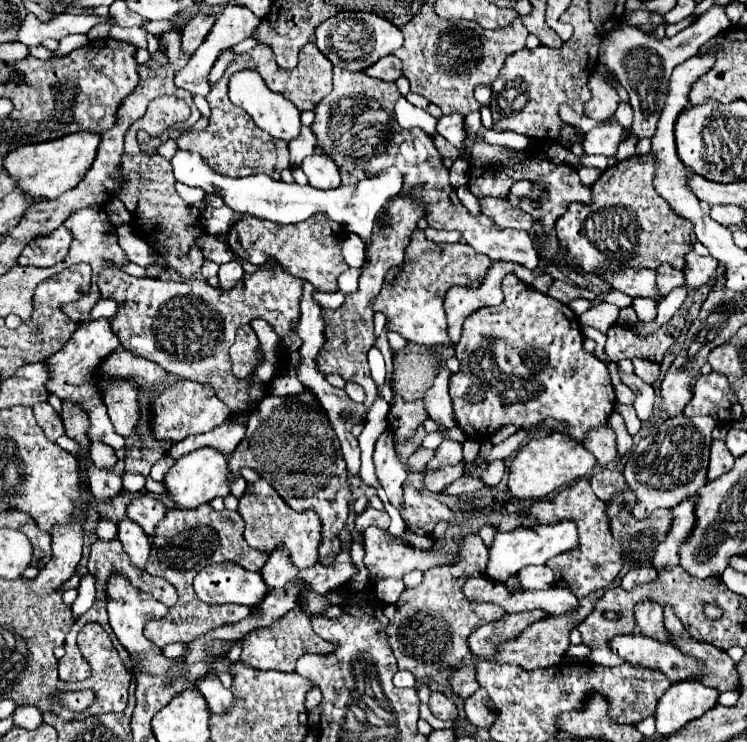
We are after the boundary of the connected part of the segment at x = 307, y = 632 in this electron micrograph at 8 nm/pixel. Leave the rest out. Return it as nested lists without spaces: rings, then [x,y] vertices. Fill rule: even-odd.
[[[292,611],[284,615],[276,625],[270,625],[268,629],[256,629],[256,633],[248,633],[242,641],[242,655],[240,659],[254,669],[276,669],[276,671],[294,671],[298,657],[306,653],[314,655],[328,655],[336,649],[334,643],[324,641],[318,637],[310,625],[310,617],[304,611]]]

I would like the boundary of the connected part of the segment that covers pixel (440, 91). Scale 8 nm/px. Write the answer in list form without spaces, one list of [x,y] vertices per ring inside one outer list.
[[[422,5],[420,13],[414,15],[406,25],[400,27],[400,31],[404,33],[404,45],[400,49],[396,49],[396,57],[402,61],[402,73],[408,77],[410,81],[410,89],[414,93],[424,95],[428,101],[432,101],[434,105],[438,105],[442,109],[442,113],[460,113],[460,115],[468,115],[472,111],[478,111],[480,105],[474,99],[474,89],[478,85],[490,85],[496,77],[500,67],[504,65],[504,59],[508,55],[512,55],[518,49],[526,47],[526,29],[520,27],[506,27],[506,29],[484,29],[478,23],[470,23],[470,21],[446,21],[436,17],[432,5]]]

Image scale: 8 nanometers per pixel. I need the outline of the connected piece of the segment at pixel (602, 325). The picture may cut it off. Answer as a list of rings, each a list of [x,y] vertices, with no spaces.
[[[598,303],[592,309],[588,309],[584,315],[580,315],[582,325],[590,325],[606,335],[606,331],[616,323],[620,309],[610,303]]]

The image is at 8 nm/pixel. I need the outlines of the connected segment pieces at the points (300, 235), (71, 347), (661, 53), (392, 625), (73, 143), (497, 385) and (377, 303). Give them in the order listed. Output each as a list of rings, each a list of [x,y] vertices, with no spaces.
[[[316,213],[296,225],[280,225],[256,217],[242,217],[228,231],[228,247],[252,265],[262,265],[268,257],[274,257],[284,267],[284,271],[312,283],[316,291],[338,291],[336,279],[348,269],[342,257],[342,243],[346,235],[348,231],[344,225],[330,221],[324,213]]]
[[[98,319],[98,321],[80,323],[78,331],[64,345],[64,349],[56,351],[52,357],[46,359],[46,365],[50,371],[48,391],[58,395],[60,399],[72,397],[72,401],[84,401],[84,409],[90,411],[90,421],[92,421],[92,431],[88,435],[92,437],[92,441],[108,443],[115,450],[126,447],[126,439],[114,433],[114,427],[106,413],[106,405],[100,399],[100,385],[102,385],[100,365],[108,357],[108,353],[112,353],[112,349],[118,349],[118,345],[120,343],[116,341],[112,329],[108,329],[108,319]]]
[[[724,5],[710,7],[694,25],[680,31],[676,37],[664,37],[656,39],[654,35],[646,35],[636,27],[620,23],[614,31],[602,35],[600,43],[600,57],[598,61],[616,77],[616,81],[628,91],[630,105],[634,109],[634,121],[624,131],[622,139],[634,135],[636,139],[652,137],[656,131],[656,121],[660,119],[660,109],[664,107],[664,97],[668,95],[668,77],[672,75],[672,69],[686,61],[688,57],[696,55],[698,49],[708,43],[712,37],[728,29],[728,17],[724,15]]]
[[[478,535],[462,539],[458,549],[460,561],[450,567],[436,567],[424,573],[418,587],[406,587],[396,603],[384,607],[384,615],[390,619],[386,627],[388,645],[398,659],[398,669],[410,671],[416,679],[430,679],[440,669],[456,667],[462,657],[462,641],[468,639],[478,627],[498,621],[508,611],[492,603],[462,601],[462,587],[472,577],[482,577],[488,565],[488,547]]]
[[[72,133],[68,137],[56,139],[56,141],[44,141],[44,143],[30,143],[22,145],[18,149],[12,149],[4,157],[4,169],[10,177],[18,181],[20,191],[32,199],[32,201],[50,201],[66,193],[68,189],[74,189],[84,173],[88,173],[96,149],[100,145],[98,133]]]
[[[514,275],[504,277],[502,291],[504,301],[498,307],[484,307],[466,317],[462,339],[454,345],[460,371],[450,377],[450,397],[460,429],[470,439],[486,441],[490,437],[472,435],[492,435],[504,425],[518,425],[532,431],[546,419],[554,419],[566,425],[568,437],[584,443],[588,431],[606,425],[616,403],[608,367],[592,353],[584,351],[578,315],[568,305],[550,295],[536,293],[536,289],[524,285]]]
[[[414,229],[410,235],[410,243],[404,249],[404,261],[398,267],[388,269],[388,273],[384,277],[384,285],[372,301],[372,309],[386,315],[386,329],[388,331],[396,331],[396,333],[404,335],[410,343],[418,343],[424,347],[446,345],[446,343],[450,343],[450,337],[446,331],[446,313],[442,307],[446,291],[454,285],[478,287],[486,279],[488,269],[490,269],[490,259],[482,253],[476,253],[470,245],[466,245],[466,243],[454,243],[454,245],[434,243],[434,241],[426,239],[422,229]]]

